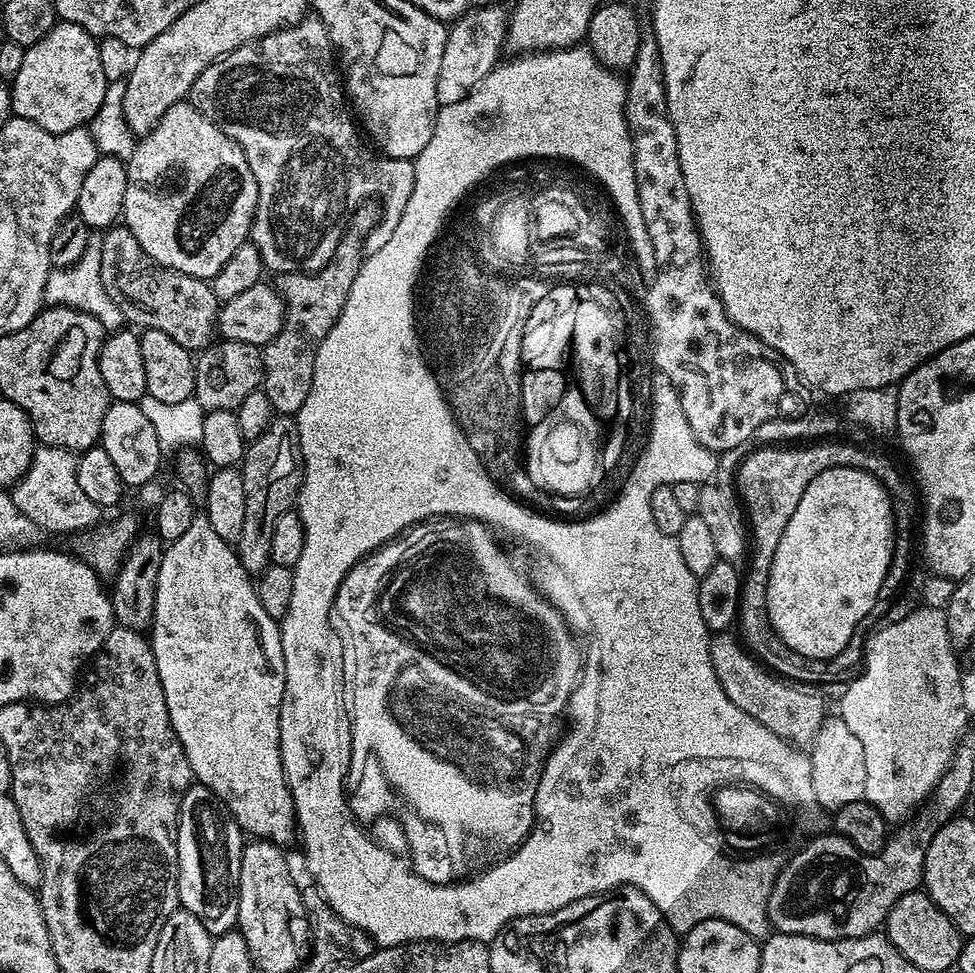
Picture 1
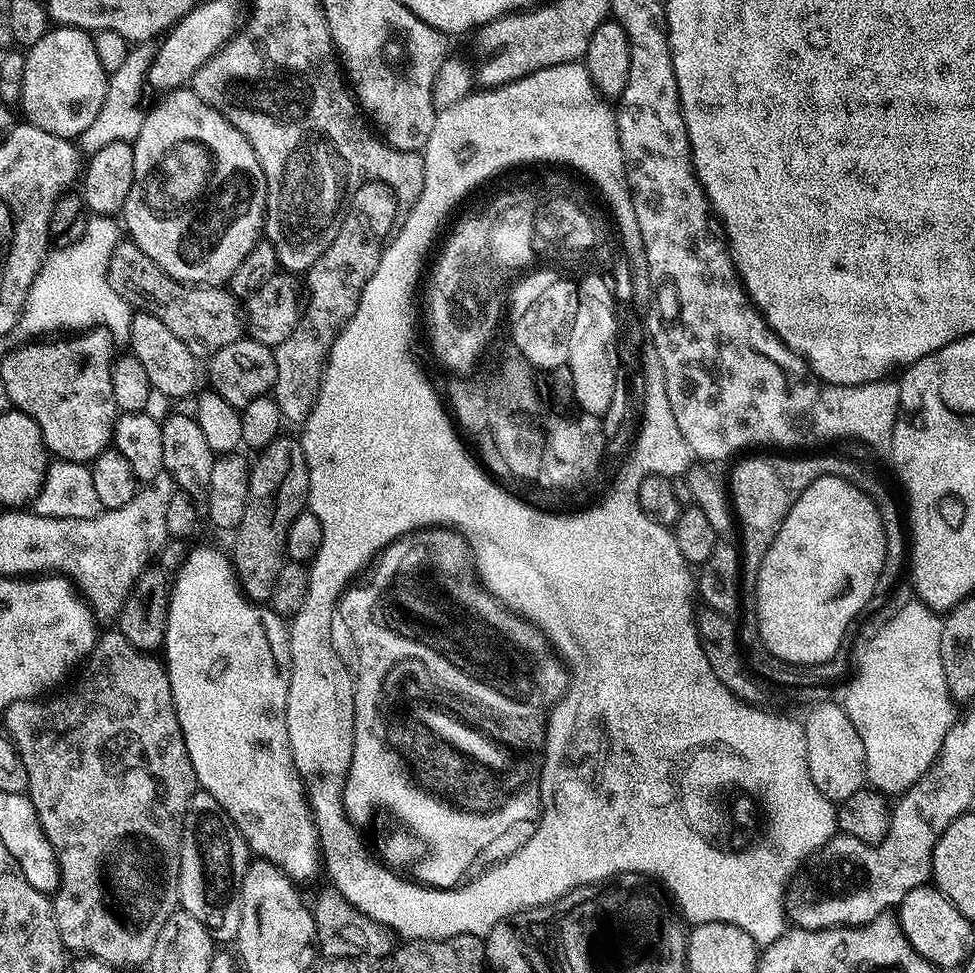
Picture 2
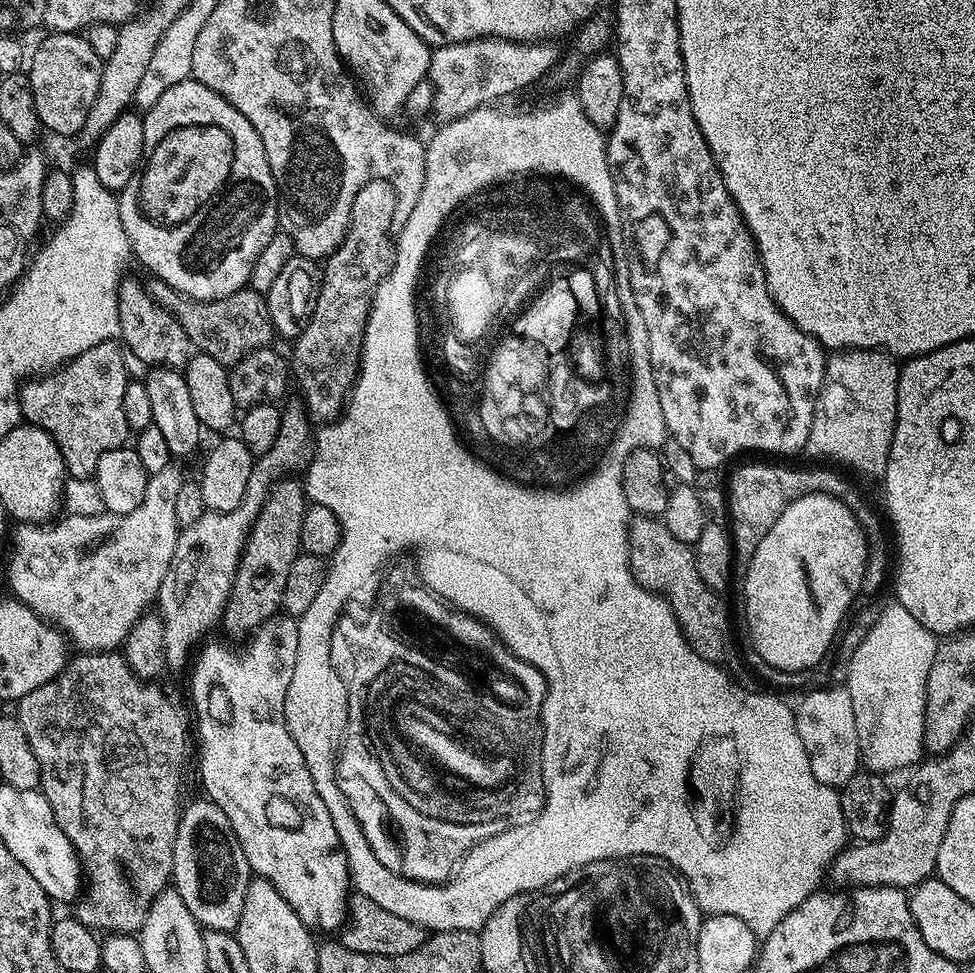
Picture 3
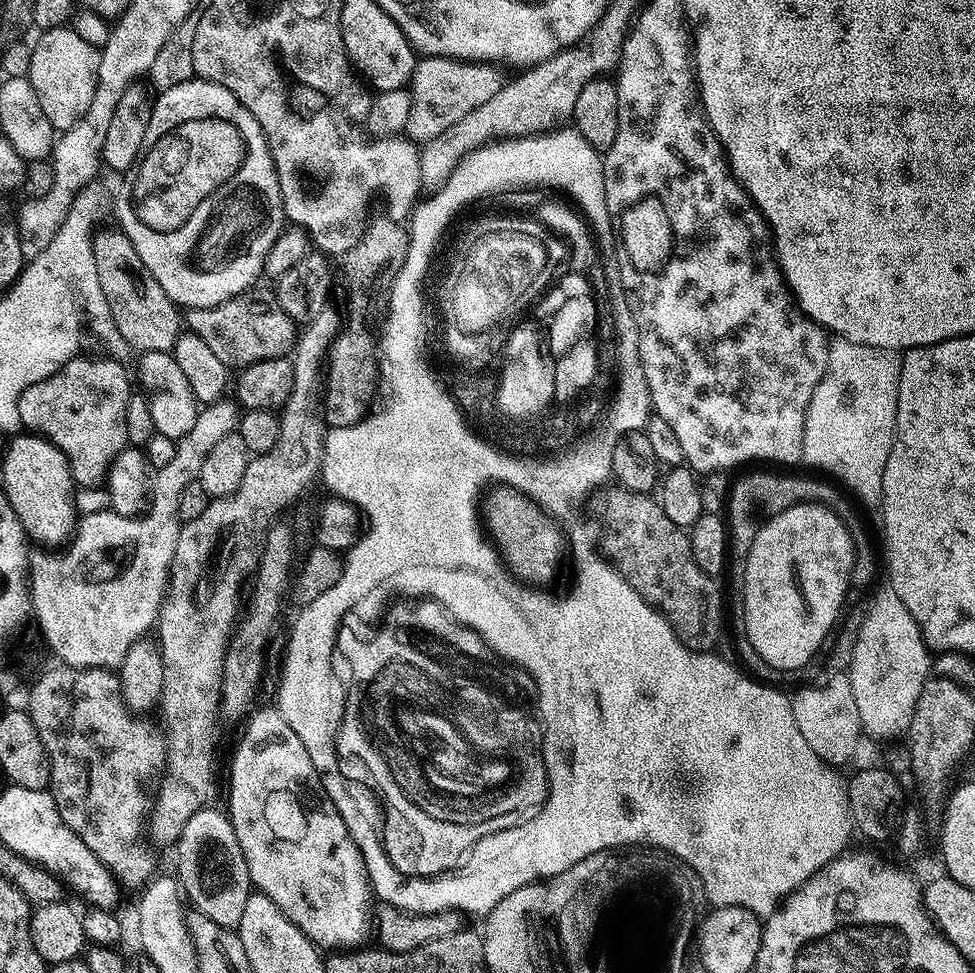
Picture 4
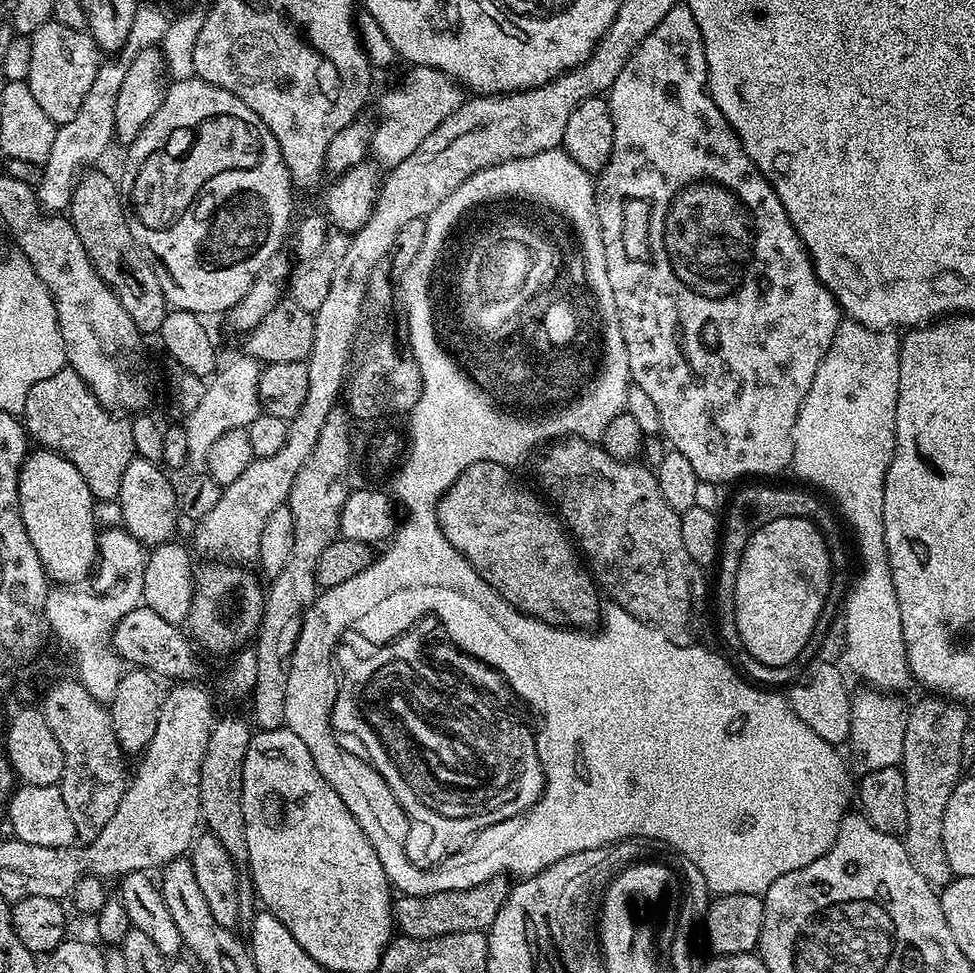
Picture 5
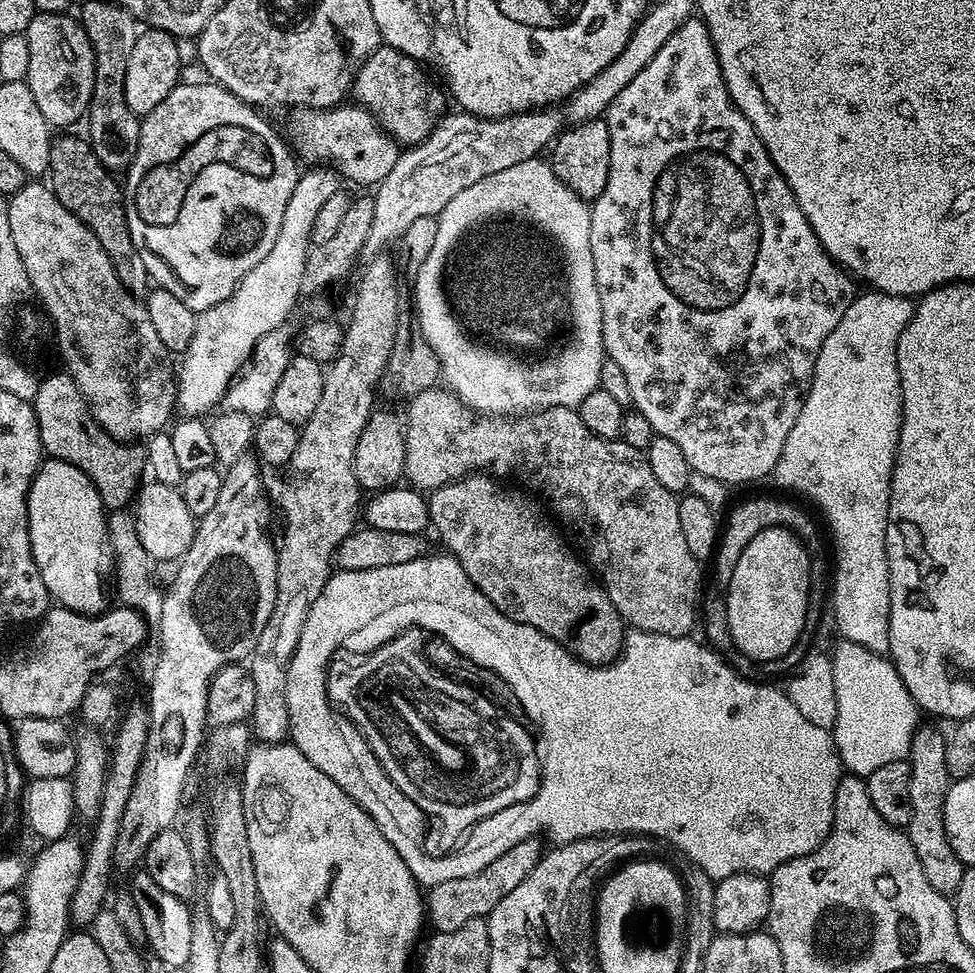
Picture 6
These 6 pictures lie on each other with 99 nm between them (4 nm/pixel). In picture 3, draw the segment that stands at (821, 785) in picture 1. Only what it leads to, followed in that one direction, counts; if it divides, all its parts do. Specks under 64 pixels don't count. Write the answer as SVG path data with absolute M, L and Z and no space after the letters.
M847 687L814 688L803 693L800 705L795 705L796 725L798 726L798 738L802 738L802 746L806 746L806 754L810 758L811 769L814 770L814 778L826 786L841 789L854 778L854 774L861 771L862 757L860 755L860 743L858 742L858 722L854 722L854 705L850 702L850 694Z

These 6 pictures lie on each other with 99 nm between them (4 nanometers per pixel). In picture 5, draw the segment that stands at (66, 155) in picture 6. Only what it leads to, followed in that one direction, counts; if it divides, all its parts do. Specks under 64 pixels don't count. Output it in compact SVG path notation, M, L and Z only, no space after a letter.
M85 171L76 182L66 209L67 219L72 221L78 238L82 238L82 246L94 270L114 290L118 302L122 302L126 314L134 320L134 326L145 334L159 333L170 305L154 274L151 259L130 234L122 192L116 189L115 182L106 173L94 171Z

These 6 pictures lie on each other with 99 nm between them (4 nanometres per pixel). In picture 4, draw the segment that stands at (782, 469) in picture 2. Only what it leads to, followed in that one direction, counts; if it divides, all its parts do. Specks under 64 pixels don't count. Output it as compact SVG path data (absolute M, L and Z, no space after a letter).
M779 471L752 472L744 476L732 488L728 496L728 516L726 515L726 527L728 530L728 550L730 559L726 564L727 575L743 577L746 566L746 554L754 542L754 538L766 521L782 514L782 510L790 510L790 506L799 504L821 504L829 508L846 526L846 530L852 539L852 546L856 560L852 563L852 575L850 584L853 589L864 588L876 576L876 560L878 564L878 552L872 549L872 536L864 525L862 517L856 513L857 505L839 487L833 486L827 479L811 480L808 476L779 476Z

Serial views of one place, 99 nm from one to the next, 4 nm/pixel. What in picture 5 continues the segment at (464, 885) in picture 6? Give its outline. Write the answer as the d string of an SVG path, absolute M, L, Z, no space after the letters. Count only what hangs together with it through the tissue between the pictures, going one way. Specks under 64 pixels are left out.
M501 874L466 890L442 890L429 896L400 894L395 897L392 905L394 924L399 935L419 940L429 940L446 934L484 932L492 927L494 918L498 918L498 910L502 910L509 891L509 877Z

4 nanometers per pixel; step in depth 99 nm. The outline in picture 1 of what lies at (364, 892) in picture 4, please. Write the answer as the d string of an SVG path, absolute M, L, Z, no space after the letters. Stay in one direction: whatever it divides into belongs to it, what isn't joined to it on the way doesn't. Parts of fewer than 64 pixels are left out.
M198 514L194 518L190 530L186 530L186 534L182 534L182 538L171 541L164 548L162 566L158 570L158 582L156 583L150 643L154 662L158 666L158 678L162 682L162 694L166 694L166 710L170 714L174 734L178 734L178 742L182 742L182 750L190 762L193 777L199 783L207 786L215 794L216 799L228 809L228 813L235 818L241 833L258 840L269 840L272 844L288 846L291 840L297 839L298 825L296 807L292 801L293 791L284 777L284 755L280 749L280 711L286 690L280 626L277 620L270 618L270 614L266 614L266 610L262 610L262 602L256 593L253 577L242 566L242 562L236 556L235 547L229 541L218 538L218 534L214 534L214 526L210 526L202 514Z

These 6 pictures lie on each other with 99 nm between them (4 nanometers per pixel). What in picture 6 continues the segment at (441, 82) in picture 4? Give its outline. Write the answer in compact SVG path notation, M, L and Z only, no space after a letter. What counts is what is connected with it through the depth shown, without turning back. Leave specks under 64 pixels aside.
M337 106L331 110L291 109L287 113L287 143L303 163L305 160L305 165L331 165L341 177L349 176L356 184L378 185L384 181L386 174L390 174L390 170L394 170L394 162L398 162L402 151L401 145L380 127L380 123L365 108L344 107Z

